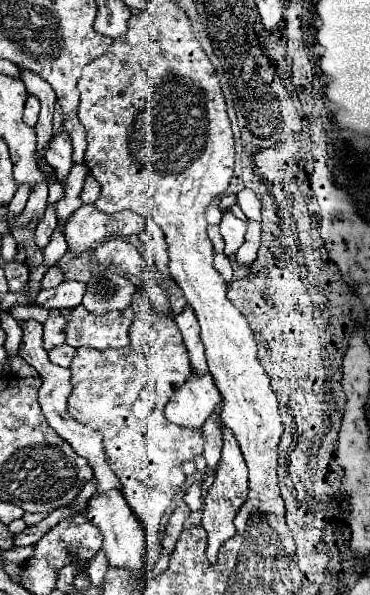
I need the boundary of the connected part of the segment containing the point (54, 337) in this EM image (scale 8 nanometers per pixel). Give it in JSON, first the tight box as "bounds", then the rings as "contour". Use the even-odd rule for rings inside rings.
{"bounds":[43,310,67,350],"contour":[[[53,310],[47,322],[43,324],[43,346],[47,350],[65,342],[65,326],[67,326],[67,320],[57,310]]]}

